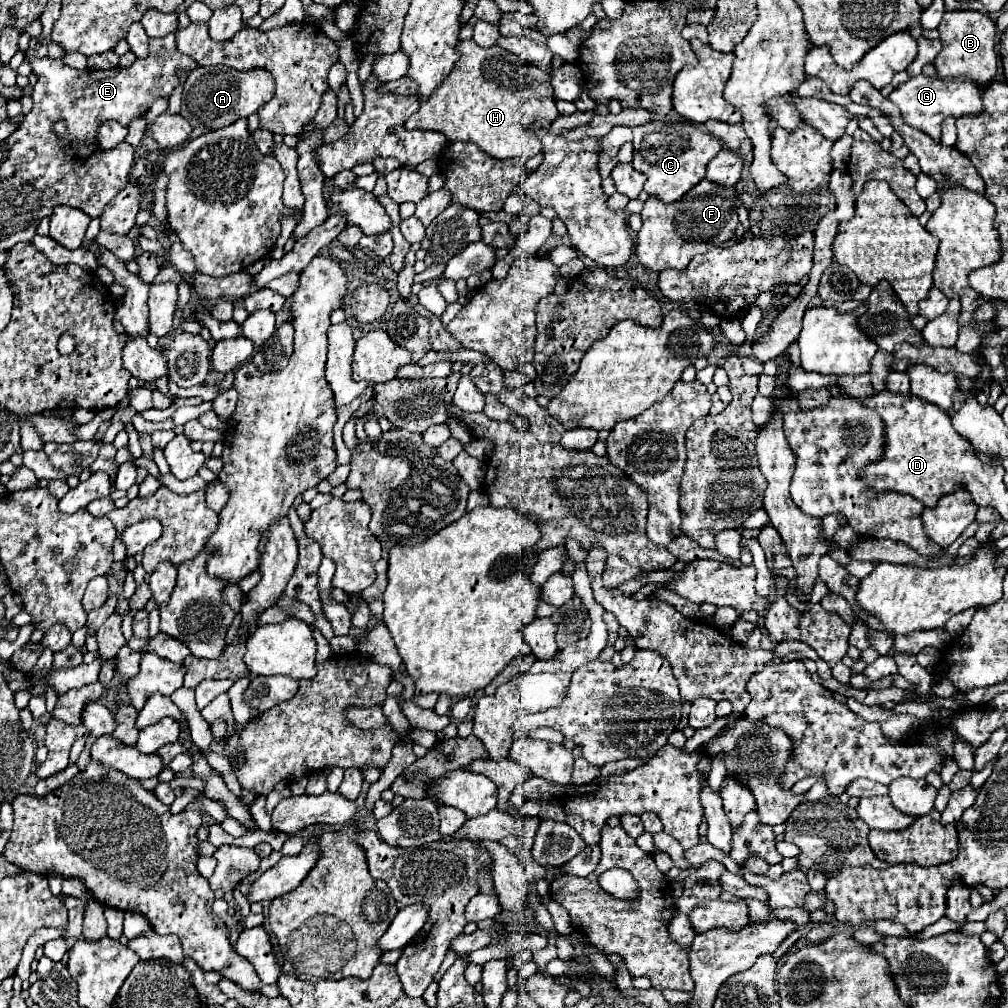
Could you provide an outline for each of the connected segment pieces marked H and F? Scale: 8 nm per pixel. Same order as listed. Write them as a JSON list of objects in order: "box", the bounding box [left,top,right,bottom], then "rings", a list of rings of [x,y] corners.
[{"box":[406,40,560,160],"rings":[[[460,40],[458,52],[460,60],[456,62],[454,70],[442,80],[440,86],[434,88],[434,92],[428,98],[420,98],[420,108],[406,120],[406,128],[436,130],[442,132],[450,142],[454,140],[474,142],[480,146],[480,150],[498,160],[506,158],[528,160],[536,154],[542,154],[542,142],[538,142],[530,124],[534,124],[536,120],[556,120],[560,116],[552,96],[550,74],[532,66],[530,62],[522,60],[512,52],[506,52],[498,46],[482,48],[474,40]]]},{"box":[636,178,742,272],"rings":[[[704,178],[692,190],[688,190],[680,200],[664,204],[658,198],[650,196],[642,210],[642,230],[638,232],[636,256],[640,262],[654,270],[662,272],[666,268],[686,270],[690,260],[696,254],[704,254],[714,246],[722,246],[732,240],[738,228],[738,198],[742,192],[738,186],[720,186]]]}]

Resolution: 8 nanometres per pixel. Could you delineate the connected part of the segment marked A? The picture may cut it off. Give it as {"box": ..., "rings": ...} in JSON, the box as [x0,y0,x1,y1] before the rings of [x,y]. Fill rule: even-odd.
{"box":[180,66,274,130],"rings":[[[206,66],[196,68],[184,82],[182,110],[180,114],[190,122],[190,126],[206,126],[210,130],[226,128],[238,118],[246,118],[256,112],[262,104],[270,102],[274,96],[274,78],[266,70],[238,72],[226,66]]]}

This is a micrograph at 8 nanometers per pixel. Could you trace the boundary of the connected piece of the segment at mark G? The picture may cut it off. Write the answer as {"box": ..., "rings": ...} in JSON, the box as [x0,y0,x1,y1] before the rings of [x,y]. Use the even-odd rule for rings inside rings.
{"box":[888,74,984,142],"rings":[[[920,74],[920,76],[910,78],[908,82],[900,84],[888,98],[900,108],[902,120],[908,126],[926,132],[936,142],[940,142],[940,124],[942,124],[944,118],[948,118],[948,116],[952,116],[952,118],[978,116],[980,112],[984,112],[982,92],[984,92],[984,86],[974,82],[970,76],[938,78],[938,76]]]}

